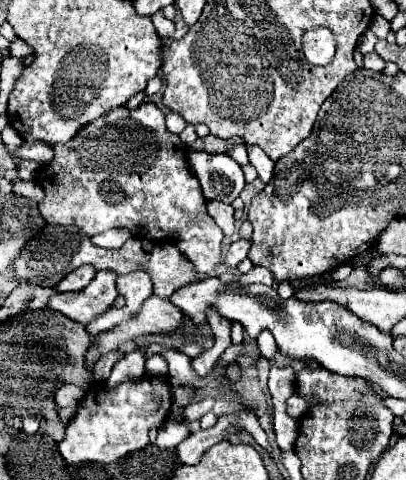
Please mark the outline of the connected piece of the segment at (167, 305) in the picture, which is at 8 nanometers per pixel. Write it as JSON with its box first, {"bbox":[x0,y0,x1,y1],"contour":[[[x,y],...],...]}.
{"bbox":[100,296,184,354],"contour":[[[150,296],[144,300],[144,306],[136,318],[118,326],[116,330],[100,334],[102,354],[116,350],[126,340],[136,340],[138,336],[172,334],[182,324],[184,324],[184,316],[170,300],[164,300],[160,296]]]}

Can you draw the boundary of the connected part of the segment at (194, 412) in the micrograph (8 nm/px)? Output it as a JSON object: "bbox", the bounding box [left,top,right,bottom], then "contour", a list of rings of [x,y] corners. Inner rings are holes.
{"bbox":[184,398,214,422],"contour":[[[204,398],[200,402],[194,402],[194,404],[186,406],[184,408],[184,416],[186,416],[188,422],[190,420],[200,420],[208,410],[212,410],[212,406],[214,406],[214,400],[212,398]]]}

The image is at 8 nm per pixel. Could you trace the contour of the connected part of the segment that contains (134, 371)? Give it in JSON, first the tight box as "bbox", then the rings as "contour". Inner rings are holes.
{"bbox":[104,348,144,390],"contour":[[[138,348],[134,352],[128,352],[124,354],[124,358],[114,366],[112,374],[104,380],[104,386],[108,390],[116,388],[118,384],[126,382],[126,380],[138,380],[144,376],[144,348]]]}

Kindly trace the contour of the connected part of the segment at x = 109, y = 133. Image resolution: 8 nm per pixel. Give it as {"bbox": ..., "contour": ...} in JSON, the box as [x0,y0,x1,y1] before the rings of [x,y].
{"bbox":[36,102,222,276],"contour":[[[152,102],[148,104],[140,104],[138,108],[134,110],[128,110],[128,108],[118,108],[118,110],[112,110],[110,114],[104,114],[102,118],[90,122],[88,126],[84,126],[70,142],[66,144],[58,144],[58,146],[52,146],[54,148],[54,160],[52,164],[44,166],[36,178],[36,182],[42,186],[42,190],[46,192],[46,198],[38,204],[38,210],[42,214],[42,218],[48,222],[48,224],[64,224],[64,226],[78,226],[84,234],[88,236],[94,236],[94,234],[100,234],[100,232],[106,232],[110,228],[126,228],[132,232],[134,238],[142,240],[142,238],[148,238],[152,242],[164,242],[168,236],[170,236],[170,242],[182,252],[182,256],[186,256],[192,264],[194,264],[194,270],[198,274],[204,274],[208,276],[208,272],[212,272],[218,264],[220,264],[220,244],[222,244],[222,230],[218,230],[216,222],[208,216],[206,212],[206,198],[202,194],[202,188],[200,188],[200,182],[196,176],[192,176],[188,164],[186,164],[186,144],[180,140],[180,136],[176,134],[170,134],[166,130],[166,124],[164,124],[164,114],[160,112],[160,108]]]}

